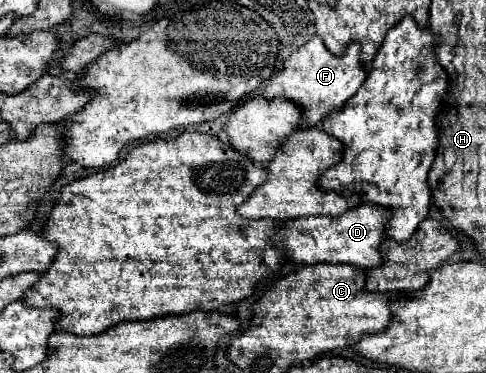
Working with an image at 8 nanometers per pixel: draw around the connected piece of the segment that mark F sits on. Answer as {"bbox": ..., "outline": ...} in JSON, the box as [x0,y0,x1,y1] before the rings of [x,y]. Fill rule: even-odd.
{"bbox":[265,37,367,127],"outline":[[[321,37],[309,39],[303,47],[291,53],[291,57],[283,63],[283,67],[265,83],[265,97],[285,97],[289,101],[297,101],[303,107],[303,125],[313,127],[323,121],[329,113],[337,111],[357,89],[365,83],[367,71],[361,63],[361,45],[359,41],[351,41],[343,55],[333,55],[321,41]]]}

